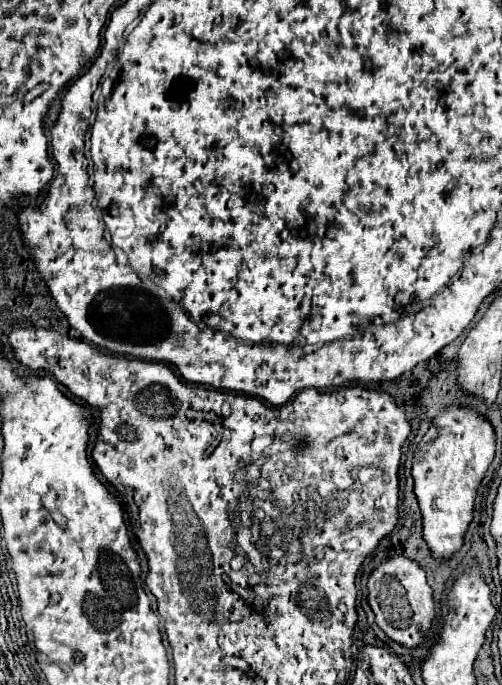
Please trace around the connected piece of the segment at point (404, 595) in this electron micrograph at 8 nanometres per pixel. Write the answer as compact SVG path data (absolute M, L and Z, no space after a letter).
M406 555L386 557L368 577L368 605L376 615L378 627L396 643L404 647L418 647L422 643L422 633L430 629L434 617L432 589L426 583L424 569Z

